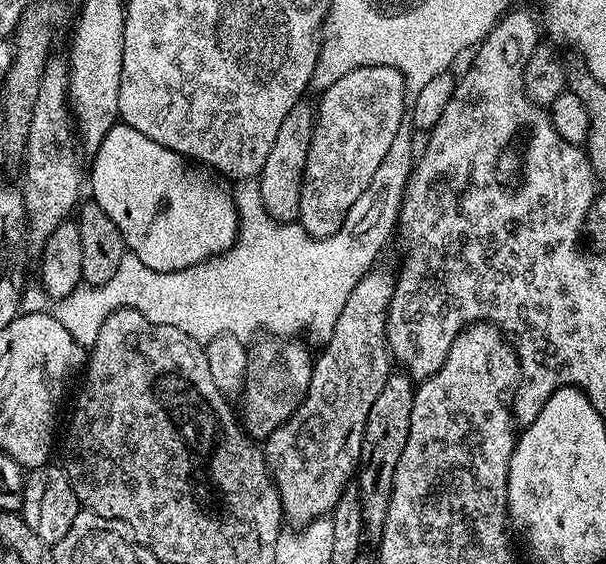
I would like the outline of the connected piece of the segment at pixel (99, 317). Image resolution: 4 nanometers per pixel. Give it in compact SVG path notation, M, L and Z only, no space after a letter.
M399 132L396 140L392 140L392 145L388 147L388 156L384 156L384 160L380 160L380 168L376 168L376 176L372 176L372 184L368 184L368 188L364 188L364 192L360 195L360 200L356 200L356 204L352 204L352 208L348 212L348 216L340 229L327 238L313 238L298 222L276 221L264 208L257 181L255 179L239 181L232 192L234 203L238 209L238 241L235 242L231 250L226 251L225 254L206 259L201 266L190 266L187 270L177 270L176 272L156 272L142 263L135 254L127 252L120 260L120 268L116 268L116 276L112 276L112 280L108 280L108 284L104 284L103 286L87 286L83 284L79 286L76 292L72 292L66 298L57 299L55 306L58 307L53 307L52 313L55 318L60 320L60 324L64 324L64 328L68 328L68 332L72 334L83 348L89 348L94 345L100 324L104 324L107 316L117 310L135 310L136 312L140 312L140 316L152 320L152 324L168 324L172 328L180 328L180 332L188 332L188 336L192 336L203 344L211 342L216 336L220 336L221 334L231 334L243 340L250 340L250 337L257 330L270 330L266 332L274 336L298 336L298 333L307 334L312 341L318 342L317 344L325 344L334 334L336 320L340 320L340 312L344 312L344 304L348 304L348 296L352 296L352 288L356 288L358 281L377 263L374 261L377 260L378 253L385 248L386 241L390 238L390 233L393 230L395 233L396 227L399 225L400 215L402 213L402 197L406 191L410 173L414 170L415 161L416 146L414 150L413 140L406 135L406 132Z

